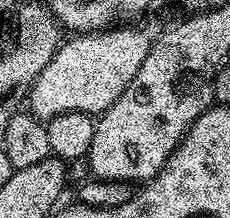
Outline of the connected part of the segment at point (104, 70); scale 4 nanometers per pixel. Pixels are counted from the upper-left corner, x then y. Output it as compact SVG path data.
M113 25L103 31L76 33L69 41L61 42L50 65L38 73L26 100L31 114L41 121L53 119L64 113L78 113L99 116L108 111L118 97L134 81L134 73L142 69L146 53L150 53L154 42L140 27Z

